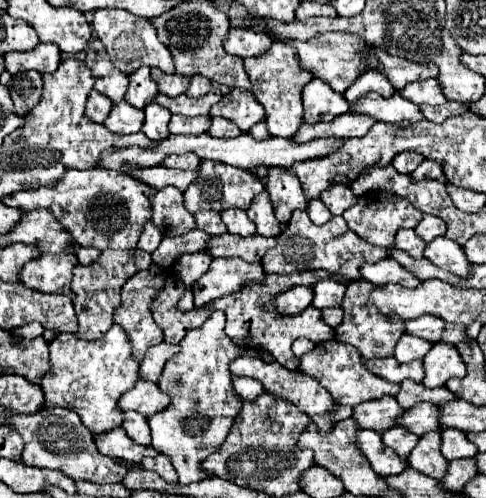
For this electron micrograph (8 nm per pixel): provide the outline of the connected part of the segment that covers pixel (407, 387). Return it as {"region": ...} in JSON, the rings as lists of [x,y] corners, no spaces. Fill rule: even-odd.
{"region":[[[404,380],[402,384],[402,390],[396,394],[396,400],[402,408],[414,408],[418,402],[434,402],[434,404],[440,404],[440,402],[450,402],[450,400],[456,400],[454,394],[450,394],[448,388],[426,388],[422,386],[420,382],[414,382],[414,380]]]}

